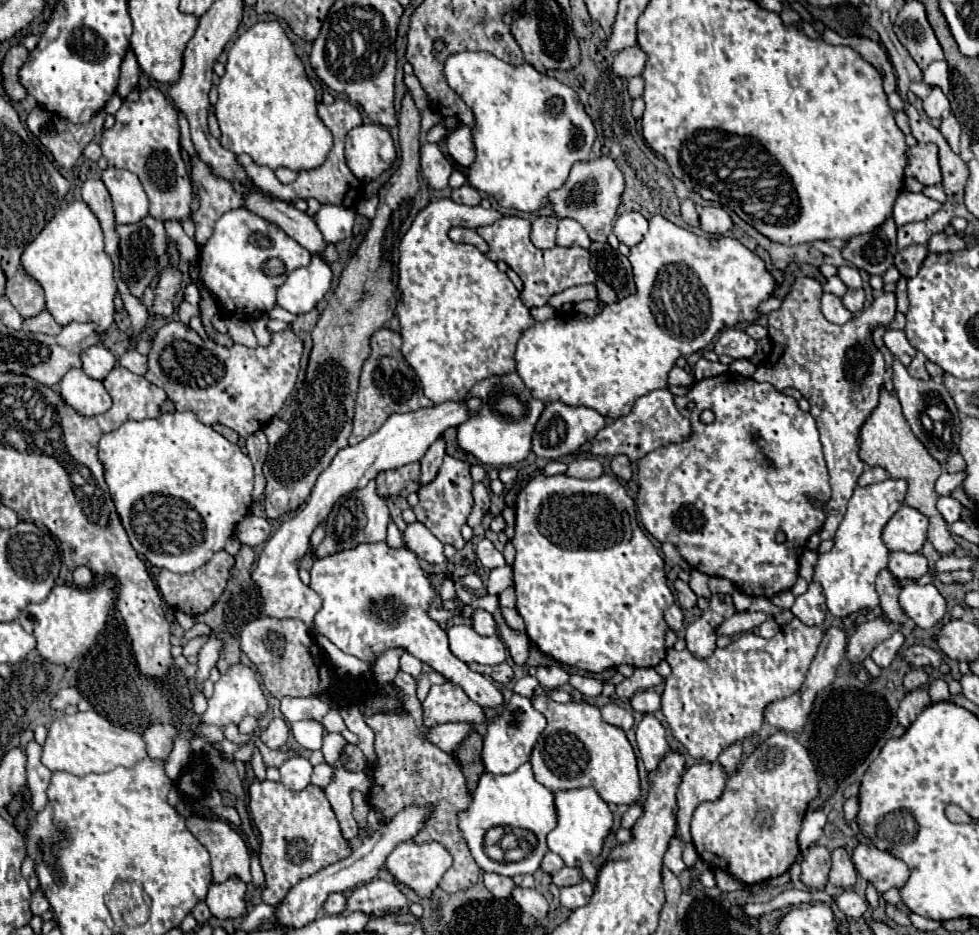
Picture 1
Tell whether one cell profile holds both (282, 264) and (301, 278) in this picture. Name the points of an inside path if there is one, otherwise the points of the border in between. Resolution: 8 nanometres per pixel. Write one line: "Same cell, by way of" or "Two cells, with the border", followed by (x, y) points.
Two cells, with the border (278, 307), (277, 290), (286, 282), (288, 275), (290, 275), (292, 271), (295, 271), (300, 267), (308, 266), (311, 263), (312, 256)

